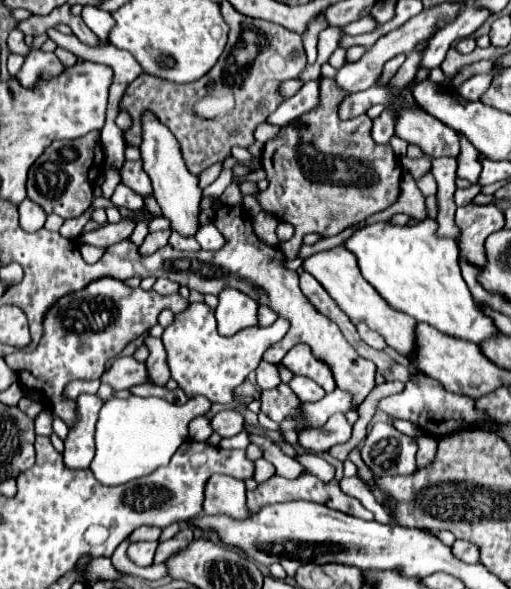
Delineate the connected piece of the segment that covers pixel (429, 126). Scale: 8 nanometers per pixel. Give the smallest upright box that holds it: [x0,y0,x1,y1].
[395,108,459,158]

